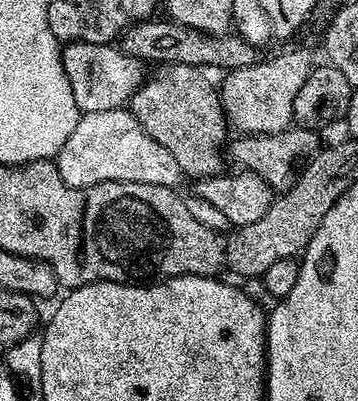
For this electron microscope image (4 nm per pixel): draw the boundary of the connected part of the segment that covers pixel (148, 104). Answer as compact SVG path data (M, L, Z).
M170 64L163 65L157 70L159 71L152 76L150 74L133 93L128 103L128 110L140 122L142 129L172 154L185 177L195 180L204 175L219 173L223 169L220 144L225 142L226 132L228 133L228 121L219 89L215 84L213 86L203 75L205 73L196 66Z

